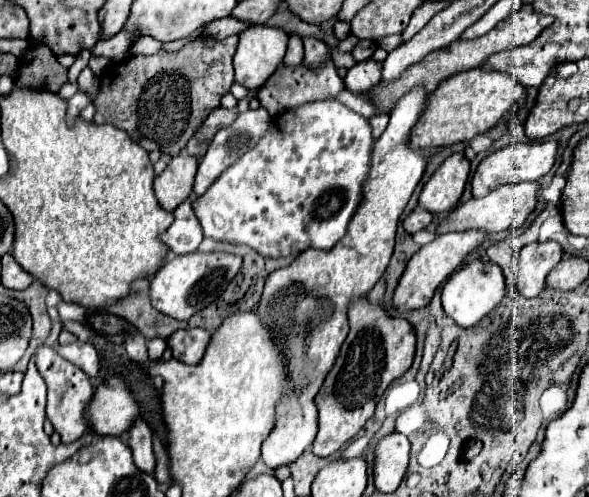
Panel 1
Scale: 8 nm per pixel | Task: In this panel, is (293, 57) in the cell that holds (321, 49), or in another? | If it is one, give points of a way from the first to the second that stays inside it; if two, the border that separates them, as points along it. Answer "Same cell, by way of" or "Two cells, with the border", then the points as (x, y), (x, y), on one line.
Two cells, with the border (302, 38), (303, 48), (305, 51), (303, 64)

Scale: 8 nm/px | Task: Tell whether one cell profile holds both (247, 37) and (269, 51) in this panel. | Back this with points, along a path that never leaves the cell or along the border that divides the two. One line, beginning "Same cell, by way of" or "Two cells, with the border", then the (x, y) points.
Same cell, by way of (268, 43)

